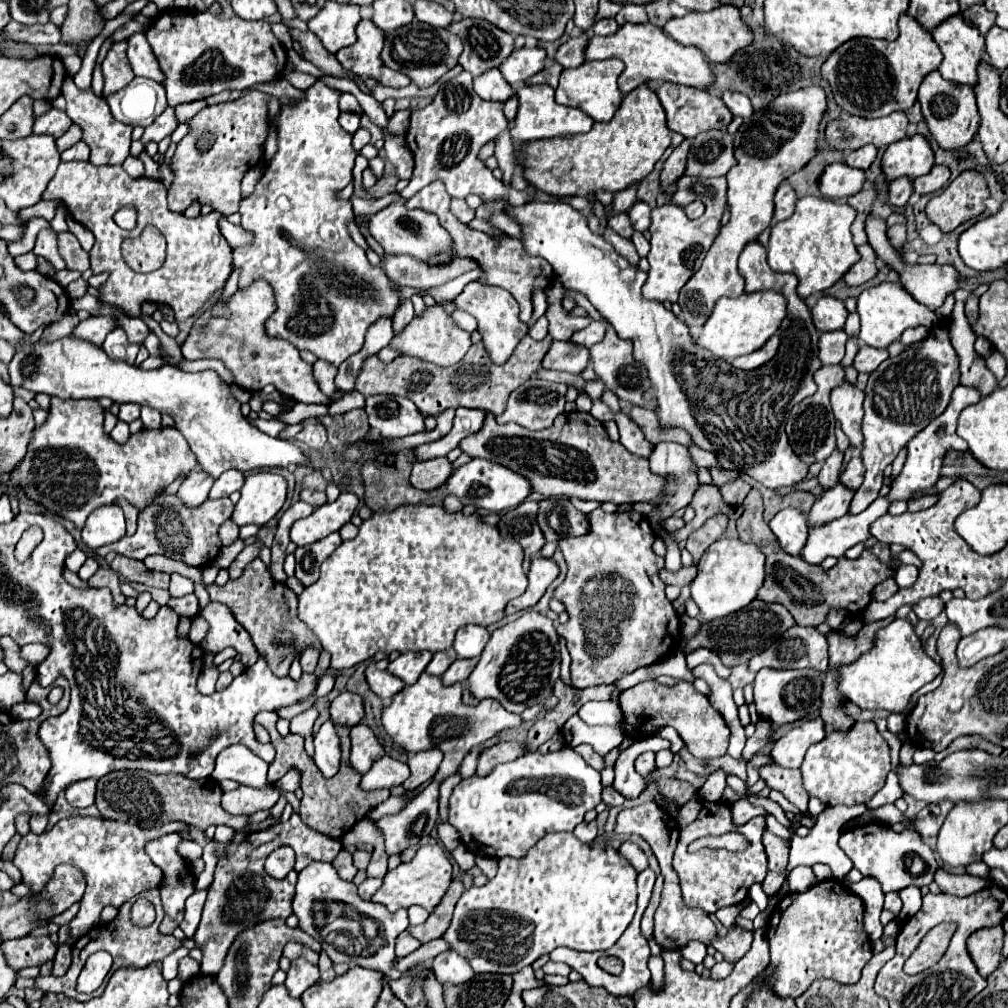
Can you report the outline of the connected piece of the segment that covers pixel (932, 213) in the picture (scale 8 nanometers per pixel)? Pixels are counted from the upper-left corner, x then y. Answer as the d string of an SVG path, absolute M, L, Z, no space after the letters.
M965 170L941 194L929 200L927 216L943 232L951 232L969 218L979 216L985 210L987 196L989 190L983 174Z

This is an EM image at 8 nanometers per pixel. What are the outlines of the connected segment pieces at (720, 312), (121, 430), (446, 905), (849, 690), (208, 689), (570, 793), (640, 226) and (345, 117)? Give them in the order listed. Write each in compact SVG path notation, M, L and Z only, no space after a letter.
M766 290L751 294L743 293L741 298L721 298L715 304L713 314L703 324L703 332L695 338L695 344L709 350L715 358L737 358L759 350L779 328L787 315L786 301L779 292Z
M117 422L113 432L109 434L115 442L125 442L129 438L129 424L127 422Z
M453 880L447 894L439 902L439 906L435 906L435 910L429 914L429 918L423 924L409 926L407 928L409 934L419 934L419 942L423 942L423 944L435 940L435 938L441 938L451 922L455 902L459 900L461 894L463 894L463 884L459 880Z
M893 620L885 628L875 632L875 642L871 650L863 654L853 664L839 666L839 694L843 698L855 702L865 710L887 710L887 712L903 712L911 700L911 696L935 680L941 674L941 664L933 662L925 650L909 620Z
M213 666L213 668L205 668L205 670L201 672L201 676L199 676L199 682L197 682L199 692L201 692L201 694L213 694L213 692L215 692L217 676L219 676L219 672L217 672L215 666Z
M561 748L557 752L525 752L513 762L499 764L483 778L471 776L461 780L449 798L449 824L461 832L461 840L473 854L491 858L523 858L531 846L537 844L547 832L571 832L583 822L585 812L593 810L601 802L601 776L591 768L573 748Z
M637 200L635 204L633 204L633 208L629 210L629 218L631 218L631 224L633 224L633 228L635 230L639 230L639 232L645 232L647 228L649 228L649 224L651 224L651 208L647 206L647 202L641 202L641 200Z
M341 112L341 116L339 116L339 124L343 126L343 130L347 130L351 134L359 128L359 120L361 120L361 116L357 112Z

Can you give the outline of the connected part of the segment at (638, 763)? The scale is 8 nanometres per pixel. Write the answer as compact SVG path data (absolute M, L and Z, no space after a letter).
M643 752L643 754L635 760L635 770L637 770L641 776L647 776L653 768L655 768L655 752Z

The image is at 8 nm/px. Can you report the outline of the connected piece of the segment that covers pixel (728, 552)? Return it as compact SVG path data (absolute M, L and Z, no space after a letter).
M721 538L717 542L713 542L701 556L699 564L697 564L697 576L691 582L691 598L695 600L695 604L699 606L699 620L701 622L711 622L717 618L723 618L727 614L733 614L741 608L745 608L751 600L757 598L757 590L761 588L765 578L765 554L759 550L759 546L755 544L745 544L741 540L731 540L731 538Z

